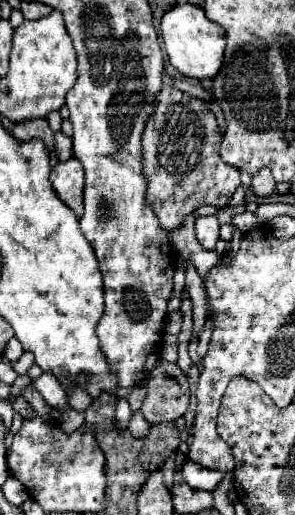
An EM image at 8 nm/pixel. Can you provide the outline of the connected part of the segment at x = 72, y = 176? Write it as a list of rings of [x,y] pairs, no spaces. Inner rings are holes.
[[[75,156],[65,162],[57,162],[51,170],[51,184],[55,192],[77,214],[77,218],[83,214],[83,180],[83,166]]]

